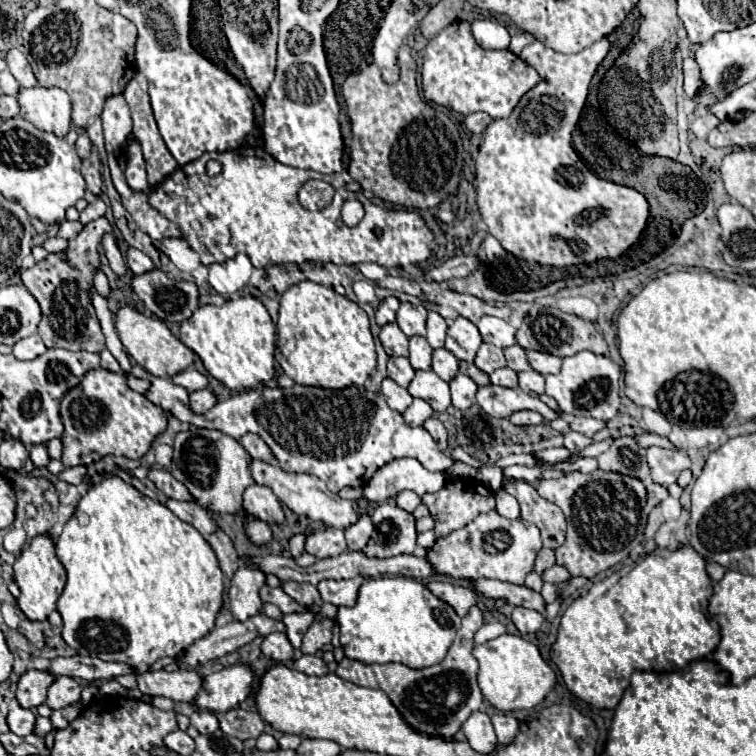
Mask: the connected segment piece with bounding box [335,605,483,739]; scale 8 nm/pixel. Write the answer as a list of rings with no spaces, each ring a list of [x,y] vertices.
[[[473,605],[469,609],[469,613],[461,619],[461,627],[457,631],[457,637],[453,641],[453,645],[449,647],[449,653],[447,657],[439,663],[439,665],[431,665],[431,667],[423,667],[423,669],[411,669],[407,665],[401,665],[401,663],[387,663],[387,665],[365,665],[365,663],[359,663],[359,661],[353,661],[353,659],[343,659],[339,665],[337,665],[337,675],[345,681],[351,681],[355,685],[361,685],[361,687],[373,687],[373,689],[381,689],[387,693],[387,697],[391,699],[391,703],[395,705],[395,709],[399,709],[401,717],[407,721],[407,725],[411,725],[415,731],[419,733],[427,733],[427,735],[435,735],[435,737],[443,737],[443,739],[453,739],[457,735],[457,731],[461,729],[461,725],[467,721],[467,717],[477,711],[483,703],[483,695],[481,695],[481,689],[477,685],[477,671],[479,671],[479,665],[475,661],[475,657],[471,655],[473,651],[473,635],[475,631],[483,625],[483,613],[477,605]]]

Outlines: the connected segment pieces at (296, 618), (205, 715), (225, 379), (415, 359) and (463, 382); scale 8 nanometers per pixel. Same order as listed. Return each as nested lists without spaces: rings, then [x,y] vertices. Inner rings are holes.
[[[305,609],[303,613],[289,613],[289,615],[283,615],[283,623],[285,623],[285,635],[289,637],[291,645],[295,649],[301,647],[301,639],[303,635],[307,633],[307,629],[311,627],[315,619],[315,613],[311,609]]]
[[[197,709],[193,715],[191,715],[191,725],[201,733],[213,733],[219,729],[219,721],[217,717],[211,713],[211,711],[203,711],[203,709]]]
[[[255,297],[225,301],[221,307],[199,305],[199,309],[181,323],[179,339],[201,357],[205,369],[215,379],[233,391],[263,387],[275,377],[275,323]]]
[[[415,335],[409,339],[409,361],[413,369],[431,369],[431,355],[433,349],[425,337]]]
[[[459,373],[449,381],[449,389],[451,389],[451,401],[453,407],[465,411],[475,403],[475,393],[477,393],[477,385],[471,377]]]

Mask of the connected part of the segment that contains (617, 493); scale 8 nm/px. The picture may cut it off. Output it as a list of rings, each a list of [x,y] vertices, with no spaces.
[[[599,469],[589,475],[575,471],[559,479],[541,479],[537,491],[565,513],[567,537],[565,543],[555,549],[555,555],[557,565],[565,567],[573,577],[593,579],[597,573],[627,559],[633,545],[643,541],[647,523],[643,507],[647,491],[635,477],[603,473]]]

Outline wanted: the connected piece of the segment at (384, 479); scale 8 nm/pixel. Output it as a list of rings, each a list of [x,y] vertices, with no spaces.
[[[411,457],[395,459],[375,471],[375,477],[363,487],[363,495],[373,503],[395,499],[397,493],[409,489],[417,495],[435,493],[447,483],[447,473],[427,471],[419,461]]]

